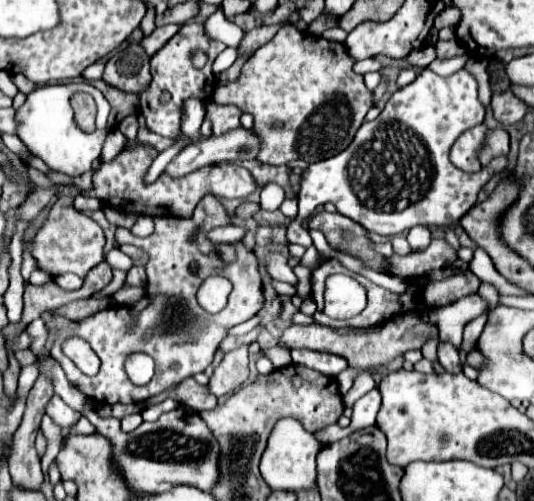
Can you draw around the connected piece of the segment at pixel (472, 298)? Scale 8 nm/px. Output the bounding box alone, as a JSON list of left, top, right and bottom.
[422,294,486,348]

